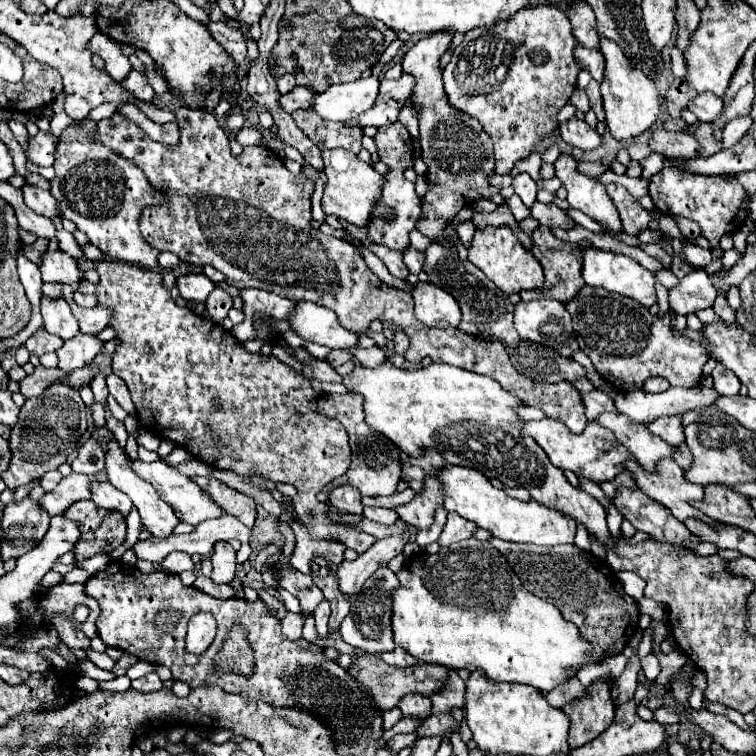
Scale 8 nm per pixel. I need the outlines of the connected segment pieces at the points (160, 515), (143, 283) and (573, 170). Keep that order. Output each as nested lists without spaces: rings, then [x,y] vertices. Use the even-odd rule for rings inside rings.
[[[110,437],[110,439],[108,439],[108,445],[106,445],[106,467],[104,467],[104,469],[106,469],[106,473],[108,473],[108,481],[110,481],[116,489],[124,491],[124,493],[132,499],[134,507],[138,507],[140,517],[142,517],[142,525],[144,525],[152,535],[156,535],[156,537],[168,537],[168,535],[172,533],[172,529],[178,525],[178,517],[174,515],[174,509],[172,509],[170,505],[166,505],[166,501],[160,499],[160,495],[156,493],[156,489],[154,489],[148,481],[144,481],[142,477],[138,477],[138,475],[132,471],[132,461],[130,461],[130,457],[126,455],[126,451],[118,445],[118,441],[116,441],[114,437]]]
[[[96,261],[96,271],[100,275],[100,281],[96,285],[96,299],[98,299],[98,305],[102,307],[110,307],[114,311],[112,319],[110,319],[110,327],[116,331],[116,351],[114,351],[114,357],[112,357],[112,365],[114,365],[114,373],[124,379],[124,383],[128,385],[128,391],[130,391],[130,397],[136,405],[136,415],[138,415],[138,423],[158,435],[158,437],[164,437],[164,439],[170,439],[174,441],[176,445],[184,447],[192,457],[204,461],[206,465],[212,465],[216,469],[222,469],[222,471],[232,471],[236,475],[260,475],[260,477],[266,477],[274,483],[290,483],[298,489],[298,493],[292,497],[292,507],[296,511],[296,519],[308,527],[310,535],[314,539],[334,539],[334,541],[342,541],[344,547],[348,549],[354,549],[358,553],[364,553],[366,549],[372,547],[374,543],[374,537],[368,535],[368,533],[362,533],[350,525],[344,525],[344,523],[336,523],[336,521],[330,521],[328,519],[328,511],[330,507],[326,503],[320,503],[316,499],[316,493],[326,485],[330,483],[334,477],[340,477],[342,473],[346,473],[348,465],[350,465],[350,445],[348,445],[348,433],[346,429],[342,427],[342,423],[338,423],[336,419],[328,419],[324,417],[318,407],[316,407],[316,399],[318,399],[318,393],[312,389],[312,385],[298,373],[294,371],[294,367],[282,363],[280,359],[272,357],[272,355],[262,355],[262,353],[250,353],[244,349],[242,343],[238,343],[238,339],[226,331],[220,323],[214,323],[212,319],[206,319],[206,317],[200,317],[196,313],[192,313],[190,309],[186,307],[178,307],[170,295],[170,291],[162,285],[162,277],[158,271],[150,271],[146,267],[136,267],[136,265],[128,265],[124,261]]]
[[[562,153],[556,159],[554,167],[556,167],[556,177],[564,183],[566,191],[568,191],[568,203],[574,209],[580,209],[588,217],[592,217],[600,223],[606,223],[616,233],[622,231],[620,215],[618,215],[614,203],[610,201],[604,185],[594,177],[582,175],[578,171],[578,159],[574,155]]]

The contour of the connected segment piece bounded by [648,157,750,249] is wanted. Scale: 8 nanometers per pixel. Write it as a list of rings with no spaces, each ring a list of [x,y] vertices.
[[[666,157],[664,169],[650,177],[648,193],[656,209],[662,211],[664,215],[682,215],[682,217],[694,219],[702,229],[702,237],[710,241],[712,249],[718,249],[718,241],[722,235],[730,235],[744,225],[748,217],[750,197],[736,179],[726,179],[724,175],[712,177],[712,175],[686,173],[686,169],[680,169],[674,165],[676,161],[686,161],[686,159]]]

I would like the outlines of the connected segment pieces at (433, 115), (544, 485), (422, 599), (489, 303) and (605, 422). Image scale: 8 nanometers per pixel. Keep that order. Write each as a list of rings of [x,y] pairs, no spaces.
[[[452,29],[430,33],[412,45],[402,59],[404,71],[414,73],[418,79],[418,89],[414,89],[414,103],[422,105],[418,121],[422,133],[422,159],[428,165],[428,193],[422,199],[422,215],[416,223],[416,229],[422,231],[428,239],[448,239],[448,221],[452,221],[462,207],[498,193],[498,189],[490,187],[486,179],[490,173],[494,173],[494,151],[490,155],[490,137],[486,137],[478,121],[466,117],[466,113],[458,113],[458,109],[454,109],[442,93],[440,57],[446,53],[452,37]]]
[[[384,361],[374,369],[356,365],[352,373],[342,377],[342,383],[350,393],[364,397],[366,425],[388,437],[402,453],[418,457],[422,449],[434,449],[448,465],[478,469],[486,477],[502,481],[506,487],[528,489],[540,505],[572,517],[606,547],[614,547],[602,505],[594,497],[572,487],[564,473],[538,449],[534,439],[520,435],[520,421],[512,411],[520,401],[506,393],[492,377],[474,375],[446,363],[432,363],[408,371]]]
[[[470,537],[466,541],[458,541],[454,545],[448,545],[448,547],[442,547],[436,555],[428,555],[428,553],[418,553],[414,557],[410,557],[406,561],[406,565],[396,573],[398,579],[400,579],[400,585],[398,589],[394,589],[392,593],[392,619],[390,619],[390,625],[392,625],[392,633],[394,633],[394,643],[396,647],[402,647],[404,651],[408,651],[410,655],[418,657],[420,663],[436,663],[436,665],[444,665],[448,669],[466,669],[466,671],[474,671],[474,669],[484,669],[486,677],[492,679],[492,681],[510,681],[510,683],[524,683],[524,685],[532,685],[540,691],[550,691],[554,689],[558,683],[564,683],[566,679],[574,677],[576,669],[590,663],[590,645],[586,645],[586,641],[582,641],[582,635],[578,633],[578,629],[574,625],[570,625],[562,615],[560,611],[550,605],[548,601],[544,599],[538,599],[536,595],[528,593],[518,575],[512,571],[512,567],[506,563],[506,557],[494,549],[488,541],[478,541],[476,537]]]
[[[432,241],[430,247],[424,251],[424,255],[426,255],[426,261],[422,265],[422,271],[430,277],[430,281],[434,285],[444,289],[458,301],[460,311],[462,311],[462,321],[474,323],[482,333],[504,339],[508,345],[512,345],[514,341],[520,339],[520,335],[512,327],[514,305],[510,303],[510,297],[506,293],[502,293],[480,269],[476,269],[468,261],[462,261],[456,251],[442,247],[438,241]]]
[[[602,413],[596,419],[602,427],[610,429],[620,445],[624,445],[644,469],[654,469],[656,461],[670,457],[674,447],[666,445],[660,437],[654,437],[644,425],[634,423],[622,413]]]

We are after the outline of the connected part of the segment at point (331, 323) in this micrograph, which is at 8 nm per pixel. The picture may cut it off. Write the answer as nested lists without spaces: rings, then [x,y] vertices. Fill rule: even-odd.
[[[298,301],[294,313],[290,313],[286,321],[290,323],[290,329],[302,339],[332,349],[356,347],[358,341],[358,335],[338,325],[338,319],[334,313],[330,313],[330,309],[322,309],[310,301]]]

